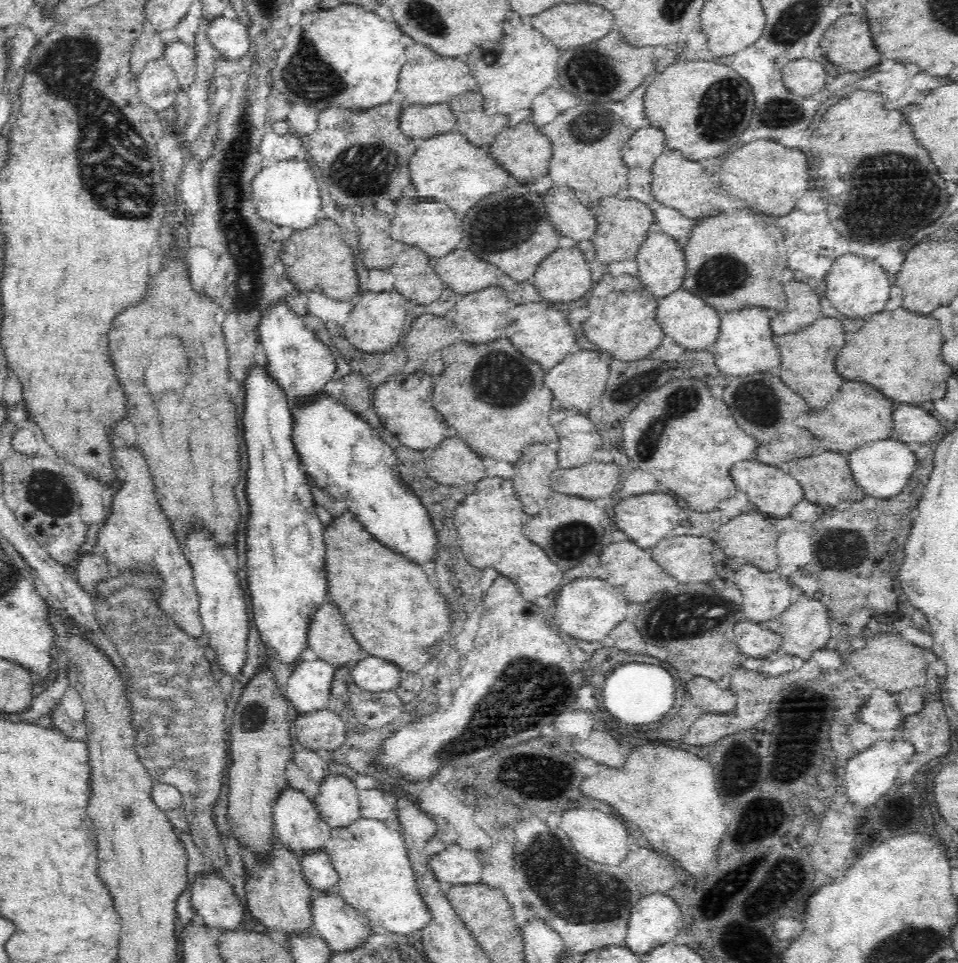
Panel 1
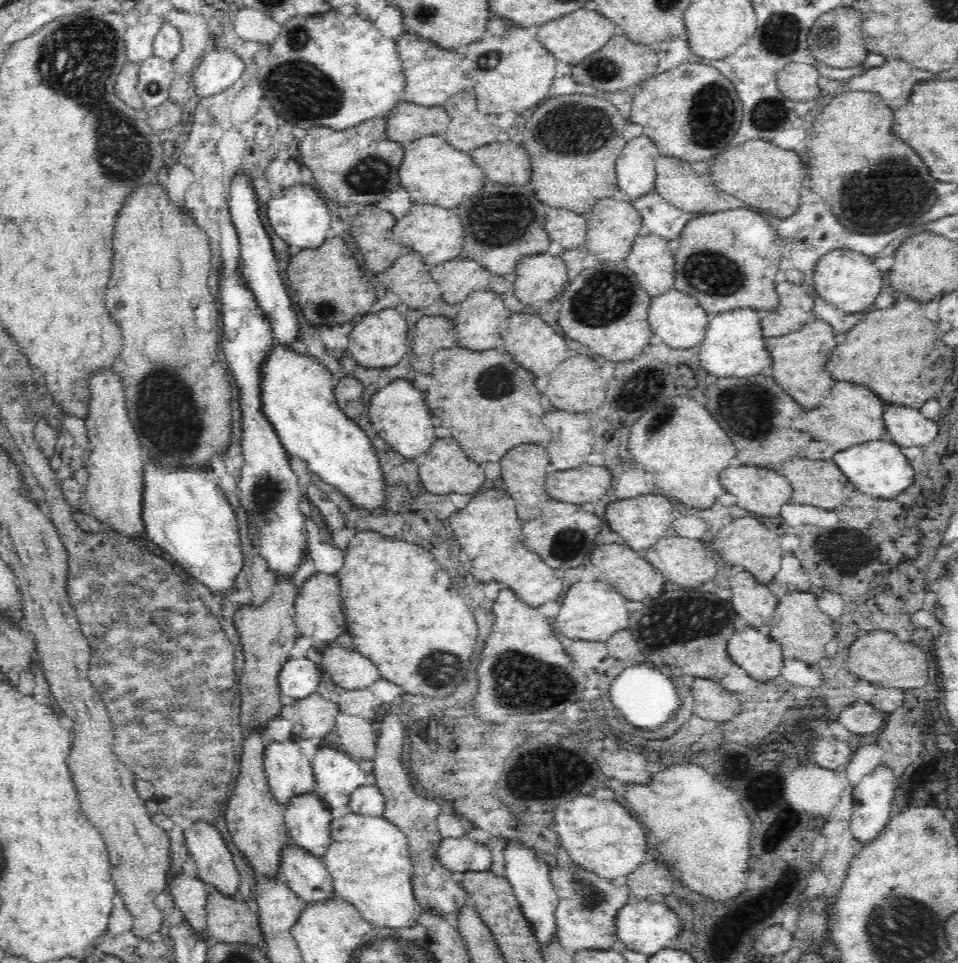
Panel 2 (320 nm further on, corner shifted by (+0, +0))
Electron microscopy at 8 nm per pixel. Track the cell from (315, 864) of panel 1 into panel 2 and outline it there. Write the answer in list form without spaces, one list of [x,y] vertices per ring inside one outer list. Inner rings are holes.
[[[316,793],[294,796],[285,810],[285,825],[291,842],[312,857],[323,860],[331,843],[331,811]]]

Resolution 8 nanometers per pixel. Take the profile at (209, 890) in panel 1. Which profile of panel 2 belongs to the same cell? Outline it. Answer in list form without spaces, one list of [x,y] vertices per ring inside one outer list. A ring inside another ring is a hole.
[[[199,823],[182,832],[185,834],[189,854],[192,854],[194,862],[196,862],[196,877],[204,882],[209,890],[218,891],[218,893],[222,894],[222,897],[234,898],[234,895],[238,892],[240,875],[236,865],[234,865],[232,853],[230,853],[226,843],[224,843],[218,828]]]

